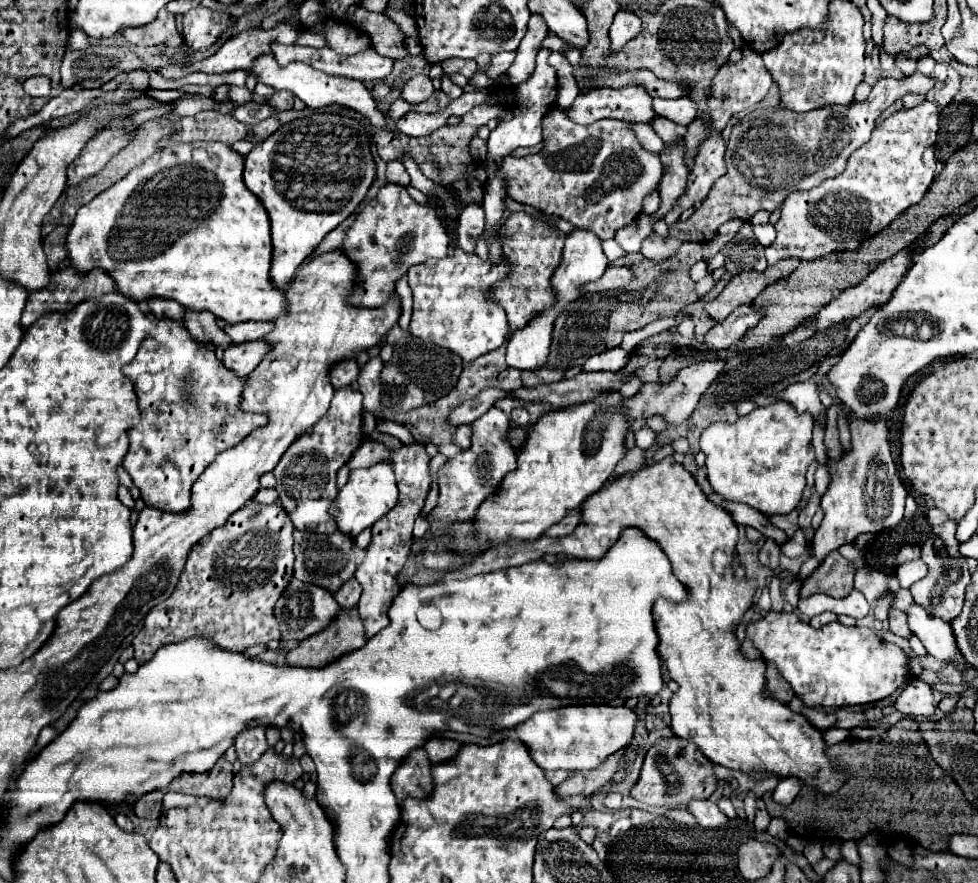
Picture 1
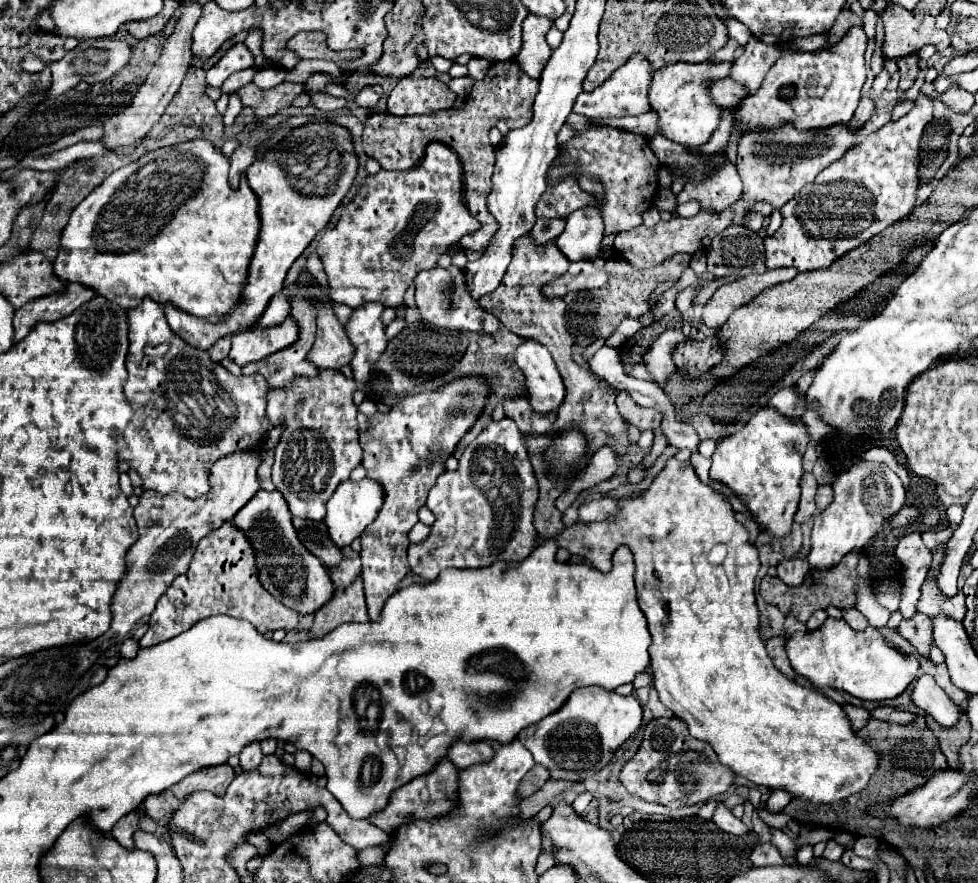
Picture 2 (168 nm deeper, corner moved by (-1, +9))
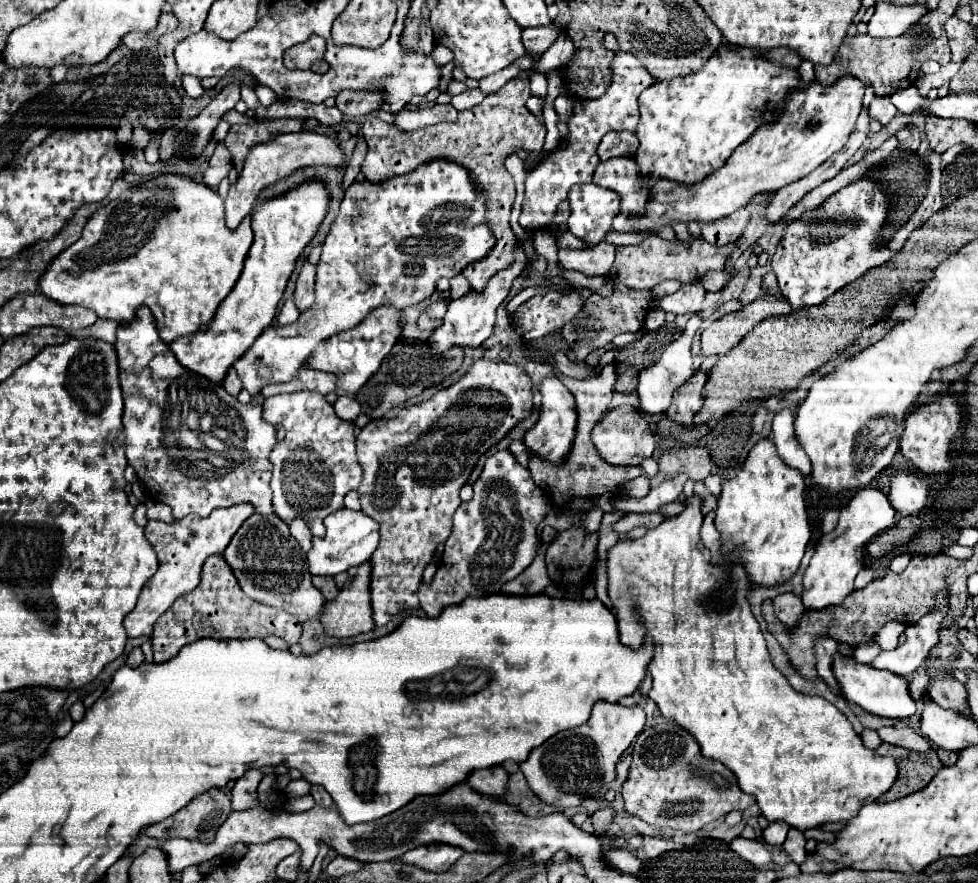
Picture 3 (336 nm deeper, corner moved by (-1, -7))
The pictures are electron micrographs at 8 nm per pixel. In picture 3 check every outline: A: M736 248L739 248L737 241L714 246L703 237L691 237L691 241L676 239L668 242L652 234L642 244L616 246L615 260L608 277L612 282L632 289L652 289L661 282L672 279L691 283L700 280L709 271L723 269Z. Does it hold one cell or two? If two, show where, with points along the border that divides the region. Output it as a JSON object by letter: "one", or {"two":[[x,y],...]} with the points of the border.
{"A":"one"}

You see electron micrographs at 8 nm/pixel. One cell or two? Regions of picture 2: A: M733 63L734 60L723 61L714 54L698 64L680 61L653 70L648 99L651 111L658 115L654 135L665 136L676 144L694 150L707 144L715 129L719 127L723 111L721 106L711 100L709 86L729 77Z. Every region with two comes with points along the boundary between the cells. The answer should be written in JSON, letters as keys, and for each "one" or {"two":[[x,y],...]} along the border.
{"A":"one"}

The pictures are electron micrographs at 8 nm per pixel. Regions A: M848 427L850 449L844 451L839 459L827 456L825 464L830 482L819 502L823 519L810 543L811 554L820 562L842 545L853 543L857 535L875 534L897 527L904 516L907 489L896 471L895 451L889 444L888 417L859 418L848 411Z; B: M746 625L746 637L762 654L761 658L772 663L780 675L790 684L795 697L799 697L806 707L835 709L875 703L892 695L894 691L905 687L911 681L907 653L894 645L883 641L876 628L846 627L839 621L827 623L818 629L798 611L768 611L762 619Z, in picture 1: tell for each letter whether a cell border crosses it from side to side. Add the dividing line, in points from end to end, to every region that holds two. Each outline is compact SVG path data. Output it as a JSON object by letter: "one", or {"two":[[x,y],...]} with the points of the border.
{"A":"one","B":"one"}

